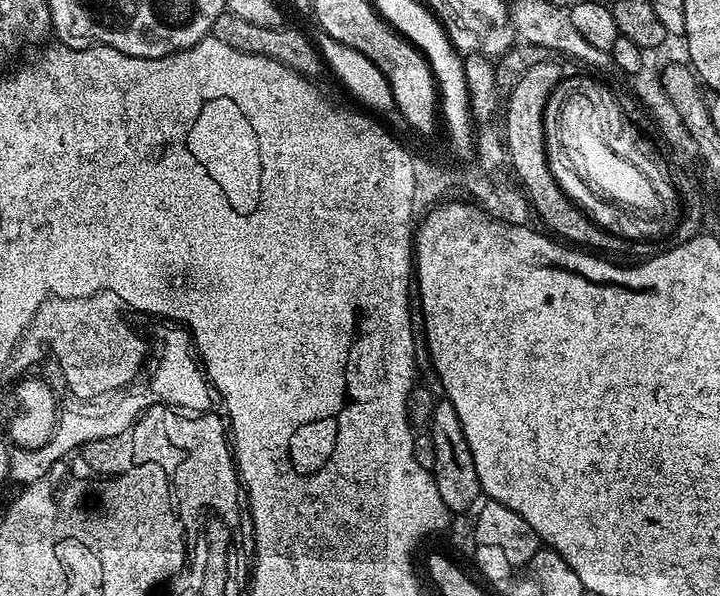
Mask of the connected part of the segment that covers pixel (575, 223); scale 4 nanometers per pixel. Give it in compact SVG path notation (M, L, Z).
M549 58L538 62L538 66L530 66L530 70L518 81L518 86L507 93L505 106L506 110L506 140L507 163L512 166L512 172L520 179L519 187L526 193L526 199L531 205L531 211L534 213L535 219L540 219L545 224L543 227L547 229L553 237L559 238L561 241L567 242L572 246L583 246L588 250L599 250L604 254L612 254L608 252L625 252L626 255L636 258L647 258L655 256L658 248L652 242L636 242L632 243L624 239L623 236L615 236L614 233L601 228L575 200L568 197L562 190L562 186L554 178L554 174L548 165L548 155L544 149L544 120L546 102L550 98L550 94L560 84L562 79L562 71L554 62L555 59Z

